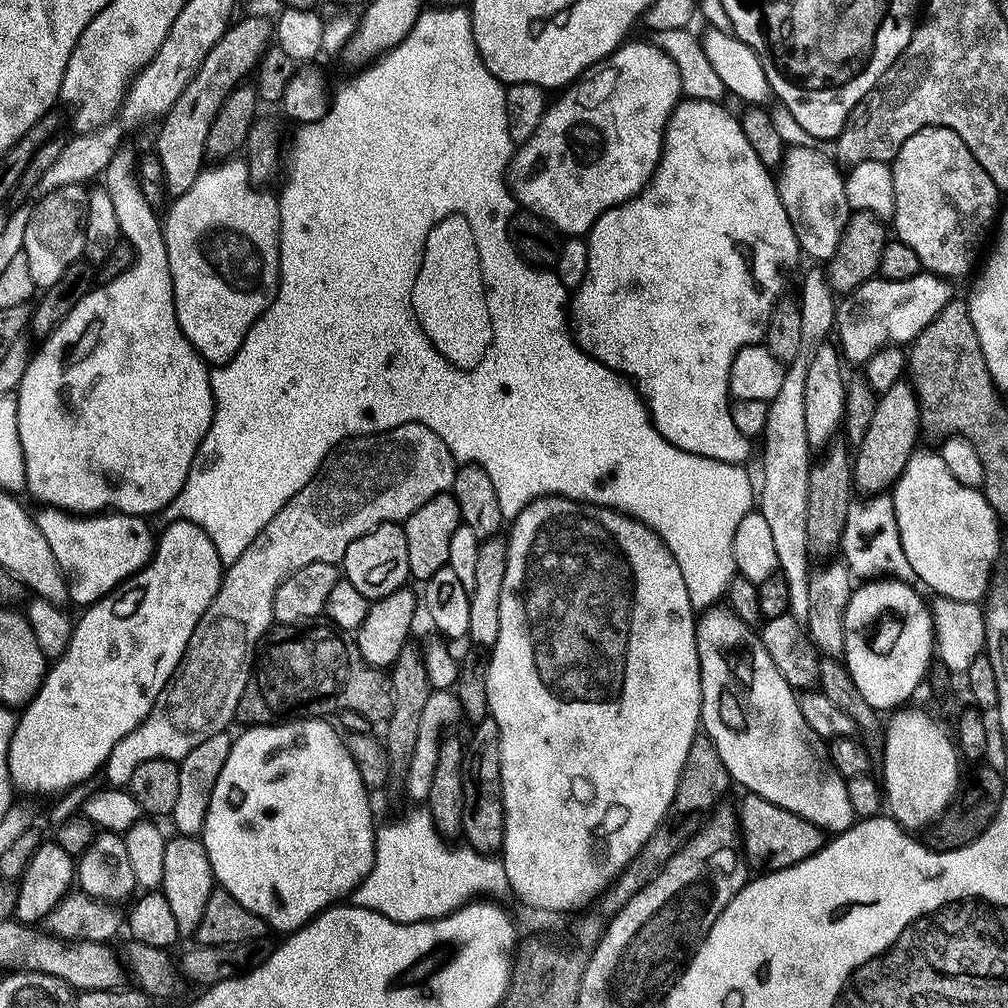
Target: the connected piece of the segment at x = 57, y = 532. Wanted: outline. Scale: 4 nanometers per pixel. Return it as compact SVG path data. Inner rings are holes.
M41 507L34 519L38 530L46 534L46 542L50 542L50 550L54 550L54 558L64 575L64 585L68 587L68 600L71 603L87 606L98 602L109 595L113 588L129 580L136 572L148 565L152 552L156 549L157 537L152 536L152 528L144 516L130 516L127 512L105 511L103 514L73 514L63 508Z

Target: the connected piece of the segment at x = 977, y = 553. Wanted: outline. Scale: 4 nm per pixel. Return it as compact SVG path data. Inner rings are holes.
M939 451L912 453L906 470L896 480L890 495L896 515L897 528L900 531L902 550L910 562L919 583L924 583L937 597L958 602L980 604L988 595L993 583L992 567L1000 556L1000 527L995 510L984 496L980 488L967 488L946 470L946 462L942 462Z

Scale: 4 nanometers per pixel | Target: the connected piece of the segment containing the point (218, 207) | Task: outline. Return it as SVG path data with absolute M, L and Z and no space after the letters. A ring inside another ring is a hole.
M229 158L213 163L211 166L205 167L198 174L194 186L190 186L190 190L186 190L186 194L175 197L171 201L172 209L170 209L170 204L167 209L167 212L169 211L168 217L166 215L163 217L162 227L164 229L168 265L170 266L172 289L174 290L174 306L176 307L178 326L182 330L182 334L191 342L192 347L195 348L205 362L212 366L219 366L226 363L230 358L234 358L234 354L242 346L250 326L254 326L256 319L268 309L270 302L276 296L276 288L280 284L280 205L273 193L271 196L270 193L255 188L255 186L260 186L254 183L254 177L248 171L248 165L243 159Z

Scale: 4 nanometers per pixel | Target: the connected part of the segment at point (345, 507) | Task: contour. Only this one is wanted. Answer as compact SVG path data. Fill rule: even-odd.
M403 424L397 428L391 428L389 432L373 434L369 437L354 436L351 440L344 441L339 448L334 448L332 454L324 459L324 463L321 464L320 469L316 472L315 478L306 486L302 486L302 490L298 494L294 494L294 498L290 498L290 502L286 502L286 506L282 506L282 510L278 510L278 514L274 514L274 518L270 518L270 522L262 529L260 536L254 538L254 542L250 542L250 546L246 546L246 550L238 553L235 557L237 560L232 565L230 563L227 565L224 580L220 583L218 594L202 614L198 626L194 626L194 634L190 634L190 642L186 646L186 650L182 654L174 674L168 679L166 686L158 694L150 714L133 732L126 734L126 738L122 738L122 742L118 742L118 746L114 746L114 750L108 755L106 773L108 772L109 781L107 783L112 786L126 786L130 782L130 774L142 762L146 762L150 758L166 758L167 760L178 762L183 756L190 754L190 750L194 750L194 746L200 745L201 742L206 742L206 738L210 738L210 734L218 734L225 731L229 727L227 724L236 720L238 698L242 698L242 690L248 681L248 673L250 665L254 660L254 653L273 627L272 607L274 606L274 594L281 582L290 574L302 570L302 566L310 566L314 562L330 562L331 564L339 565L346 554L346 546L350 546L350 542L354 542L354 538L362 538L362 534L366 534L383 524L403 522L407 520L410 514L414 514L414 510L418 510L418 506L426 506L426 502L430 502L430 498L434 498L443 492L448 492L456 477L457 467L458 465L453 460L446 442L442 442L442 438L438 438L438 434L434 434L434 430L430 430L421 424Z

